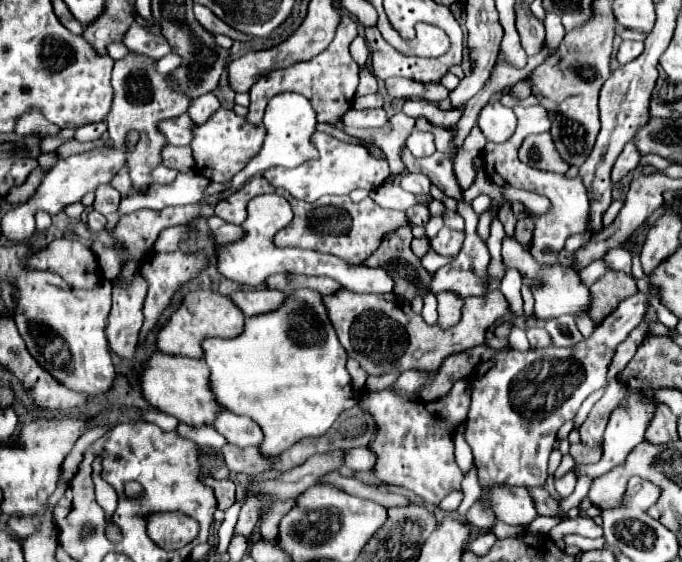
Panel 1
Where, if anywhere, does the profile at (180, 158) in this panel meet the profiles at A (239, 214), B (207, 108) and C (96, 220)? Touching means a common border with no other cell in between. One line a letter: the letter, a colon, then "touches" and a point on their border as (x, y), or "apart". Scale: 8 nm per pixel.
A: apart
B: apart
C: apart

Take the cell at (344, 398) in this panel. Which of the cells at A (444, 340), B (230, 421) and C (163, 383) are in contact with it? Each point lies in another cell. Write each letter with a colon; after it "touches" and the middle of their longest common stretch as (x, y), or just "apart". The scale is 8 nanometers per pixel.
A: touches (334, 328)
B: touches (251, 419)
C: touches (208, 383)

